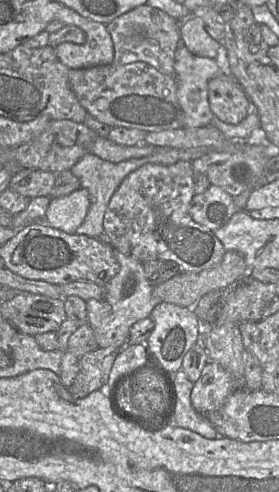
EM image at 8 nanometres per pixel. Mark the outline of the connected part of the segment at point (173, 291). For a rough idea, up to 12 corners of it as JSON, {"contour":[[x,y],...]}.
{"contour":[[242,254],[153,287],[156,303],[194,308],[248,274]]}

